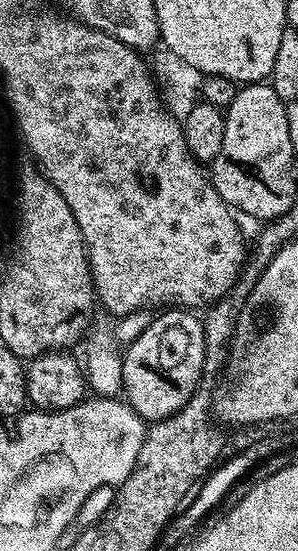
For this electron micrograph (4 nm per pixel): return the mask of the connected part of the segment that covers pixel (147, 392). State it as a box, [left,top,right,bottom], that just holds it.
[122,308,205,423]

